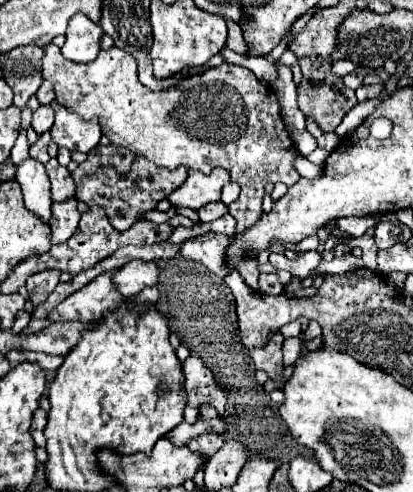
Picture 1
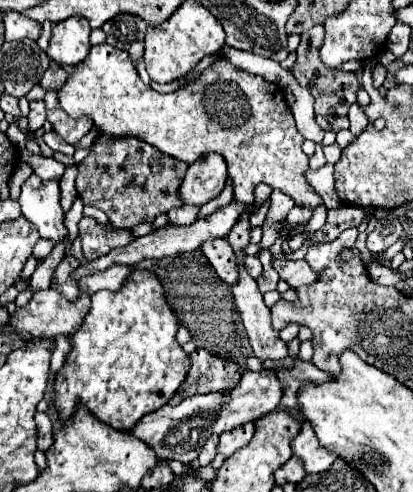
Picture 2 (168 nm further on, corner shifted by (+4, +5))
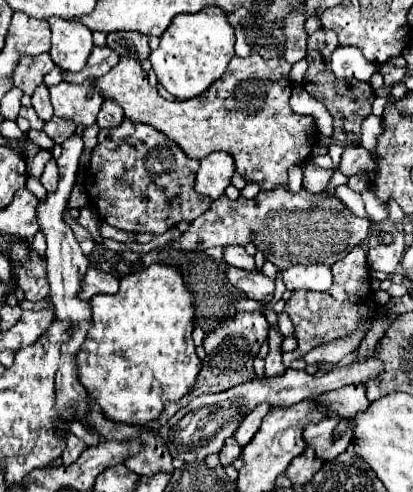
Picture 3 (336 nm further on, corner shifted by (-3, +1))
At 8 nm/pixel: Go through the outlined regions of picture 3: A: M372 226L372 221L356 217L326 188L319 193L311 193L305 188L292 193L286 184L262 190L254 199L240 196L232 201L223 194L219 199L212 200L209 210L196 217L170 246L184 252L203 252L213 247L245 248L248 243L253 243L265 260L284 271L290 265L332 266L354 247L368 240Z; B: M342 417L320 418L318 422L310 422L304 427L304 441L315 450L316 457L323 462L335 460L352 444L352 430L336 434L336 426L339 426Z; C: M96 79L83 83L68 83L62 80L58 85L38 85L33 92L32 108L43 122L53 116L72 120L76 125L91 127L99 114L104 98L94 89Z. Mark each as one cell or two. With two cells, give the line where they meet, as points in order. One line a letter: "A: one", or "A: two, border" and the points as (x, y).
A: one
B: one
C: two, border (48, 87), (49, 100), (53, 107), (54, 115)

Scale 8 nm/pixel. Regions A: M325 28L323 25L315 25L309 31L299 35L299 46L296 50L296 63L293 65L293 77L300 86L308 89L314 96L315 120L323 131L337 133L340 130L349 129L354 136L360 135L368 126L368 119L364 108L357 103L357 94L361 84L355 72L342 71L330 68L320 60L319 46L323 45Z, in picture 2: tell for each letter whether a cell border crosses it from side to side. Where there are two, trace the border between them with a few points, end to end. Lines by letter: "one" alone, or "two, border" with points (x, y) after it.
A: two, border (356, 102), (347, 109), (346, 114), (349, 128)

